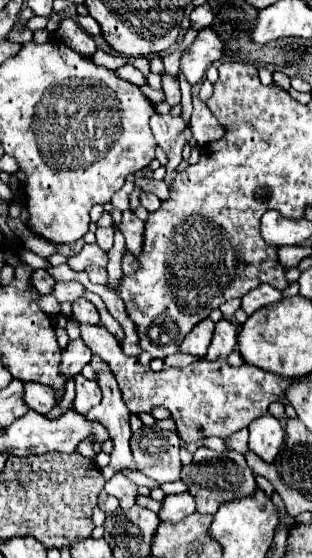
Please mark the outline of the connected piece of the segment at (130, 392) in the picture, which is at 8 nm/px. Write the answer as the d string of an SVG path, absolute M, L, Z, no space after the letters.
M81 325L81 339L85 341L85 345L95 353L99 355L101 359L105 359L119 383L119 389L121 389L121 395L123 395L123 401L127 405L127 409L135 415L141 415L141 413L151 413L153 407L165 407L171 411L175 423L177 423L177 429L179 429L179 435L181 439L185 441L197 441L201 437L211 437L211 435L217 435L217 437L223 437L227 439L229 435L233 435L235 431L243 429L243 427L249 427L249 423L261 415L265 415L269 403L277 401L279 395L283 395L283 391L289 387L289 381L285 377L279 377L279 375L273 375L273 373L267 373L267 371L261 371L259 367L253 367L253 365L241 365L241 367L231 367L227 365L225 359L219 359L219 361L207 361L207 359L199 359L187 367L163 367L161 371L153 371L149 365L141 365L137 361L137 357L129 357L121 351L121 345L115 343L115 337L101 325Z

